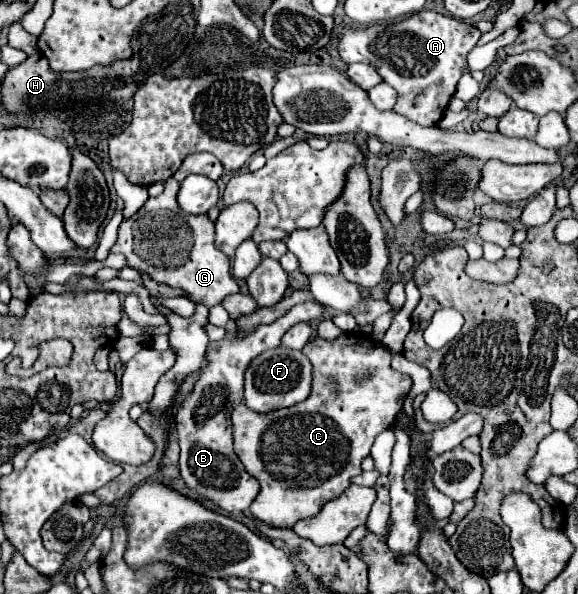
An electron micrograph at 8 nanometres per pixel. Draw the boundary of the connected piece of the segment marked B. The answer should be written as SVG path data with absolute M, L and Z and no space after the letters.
M228 295L220 303L230 313L230 325L228 333L220 341L210 341L204 365L200 369L200 379L194 383L192 391L182 401L176 423L178 423L178 439L180 439L180 473L184 483L196 491L202 499L214 503L224 513L242 513L246 511L254 497L258 495L258 481L250 477L240 463L238 455L234 453L234 437L232 437L232 419L230 411L240 405L242 393L244 393L244 373L252 359L256 359L260 353L268 349L276 349L280 345L282 335L288 327L300 321L312 321L322 315L322 305L308 301L300 303L294 309L290 309L284 317L276 319L270 325L258 325L252 333L240 335L240 329L236 327L236 321L242 315L250 315L258 305L254 303L252 295Z

